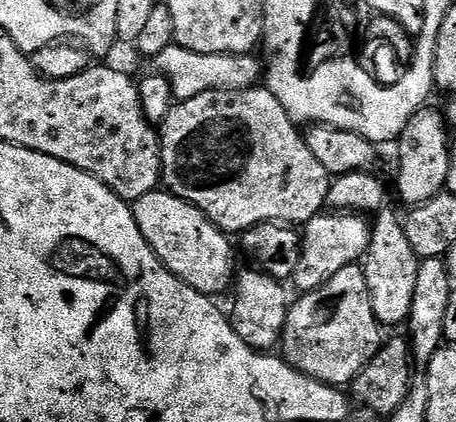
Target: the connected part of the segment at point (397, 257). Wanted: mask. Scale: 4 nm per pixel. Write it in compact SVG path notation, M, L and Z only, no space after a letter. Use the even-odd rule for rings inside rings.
M390 208L380 209L372 223L370 244L363 259L363 273L369 285L374 316L384 327L402 325L412 309L414 287L417 286L419 256L409 243L404 223ZM376 219L376 220L375 220Z

